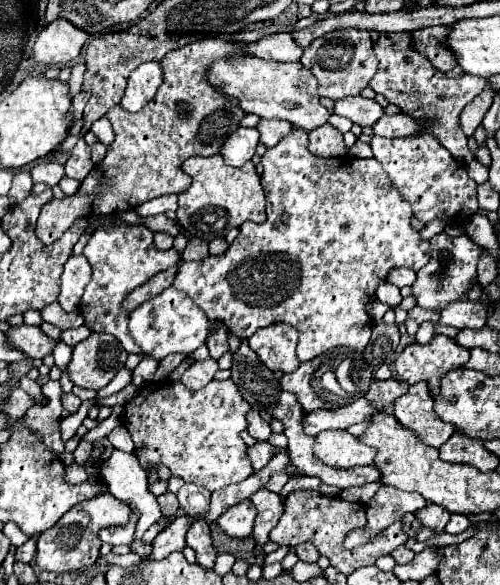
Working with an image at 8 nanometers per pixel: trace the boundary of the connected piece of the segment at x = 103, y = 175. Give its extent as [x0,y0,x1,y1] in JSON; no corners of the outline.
[36,38,246,244]

